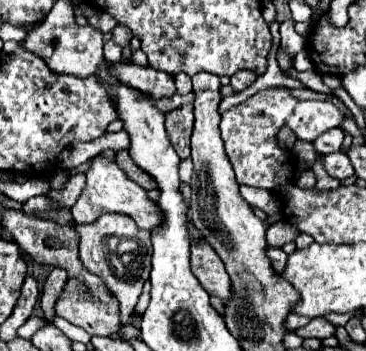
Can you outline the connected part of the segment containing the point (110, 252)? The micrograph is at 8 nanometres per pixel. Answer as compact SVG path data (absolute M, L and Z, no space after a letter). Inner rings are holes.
M108 213L98 217L94 223L88 225L76 225L76 233L80 237L80 261L82 265L98 275L104 285L114 293L114 297L120 301L120 319L122 325L128 323L138 297L142 293L142 285L148 279L148 273L152 269L152 241L150 231L142 231L136 227L136 223L118 213Z

